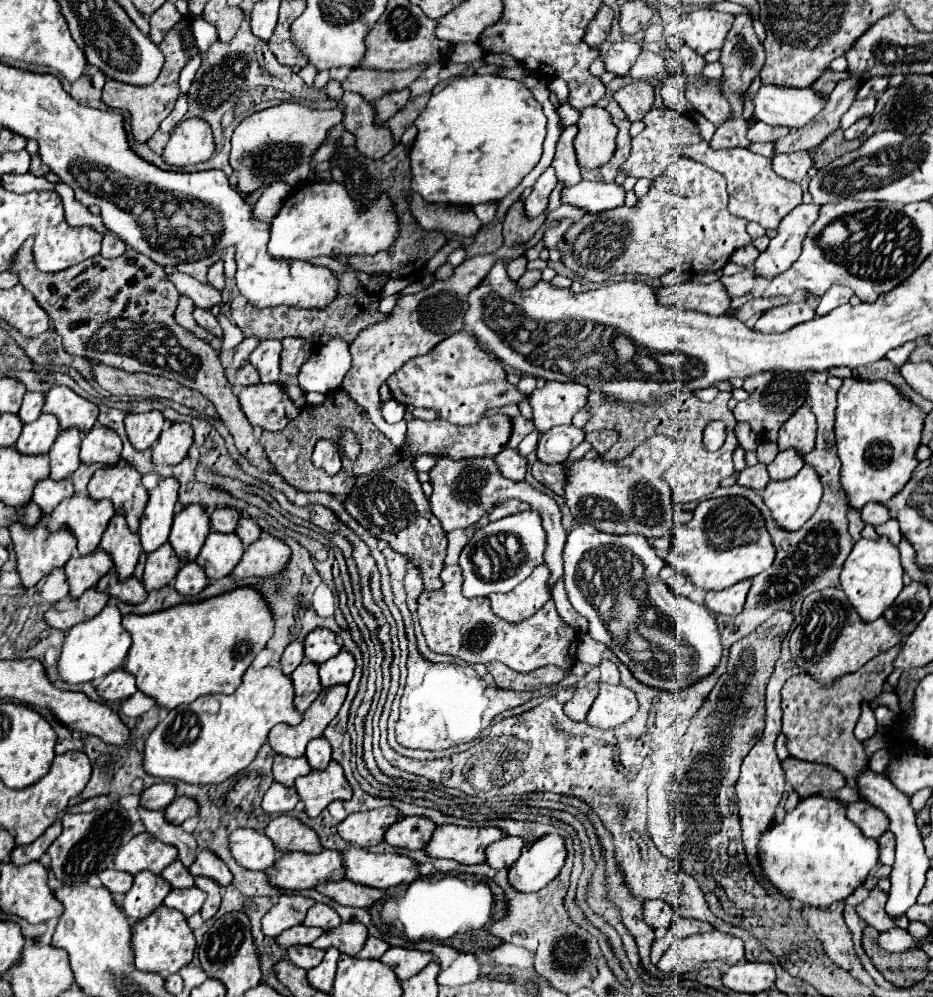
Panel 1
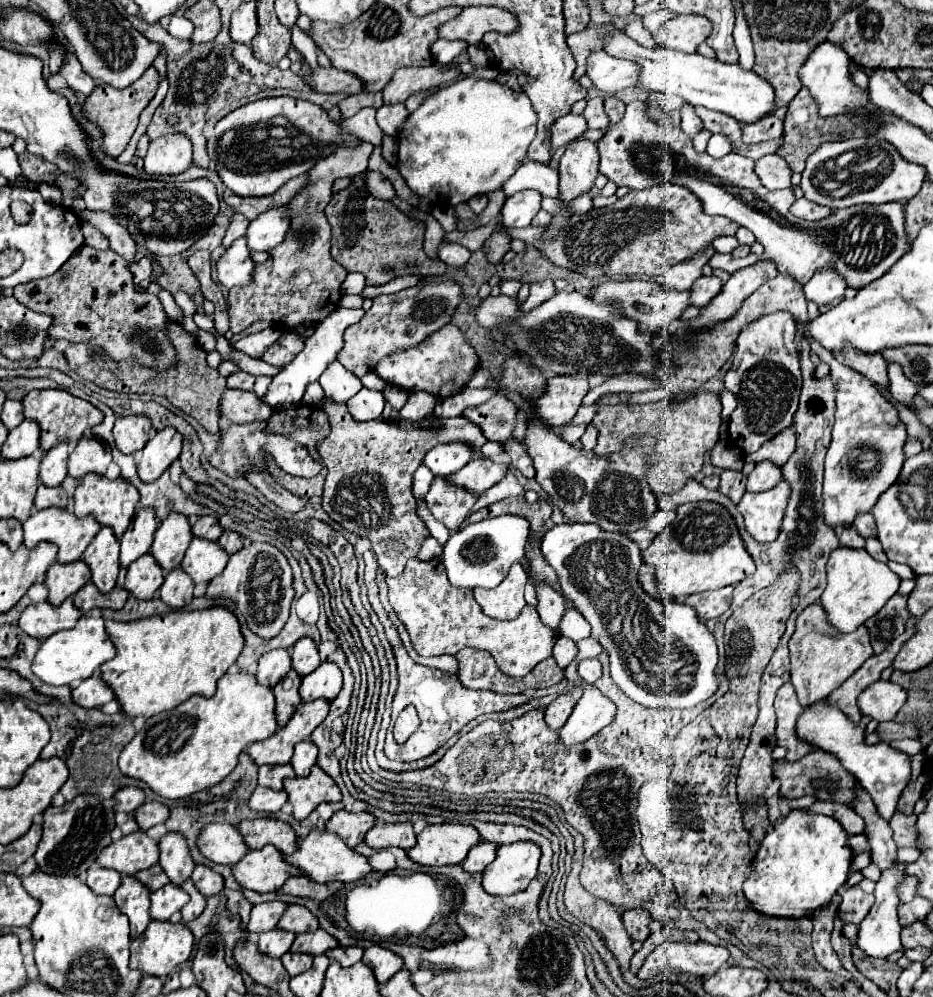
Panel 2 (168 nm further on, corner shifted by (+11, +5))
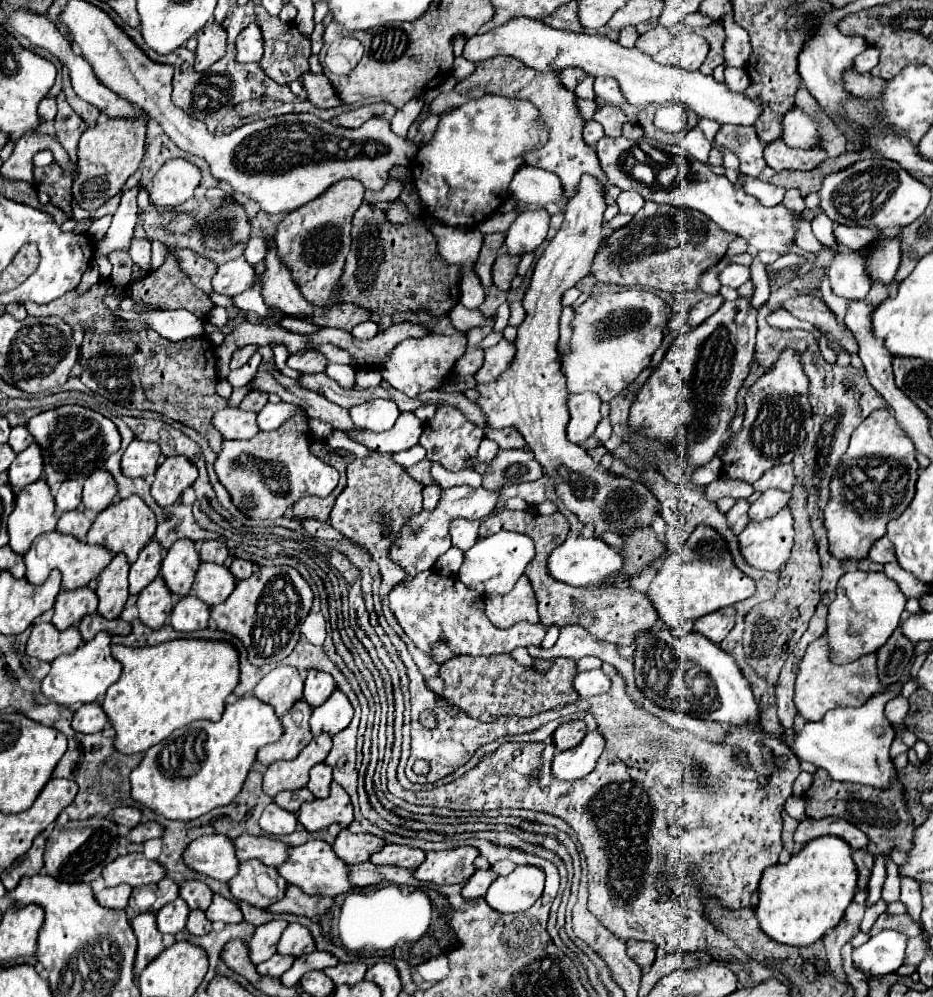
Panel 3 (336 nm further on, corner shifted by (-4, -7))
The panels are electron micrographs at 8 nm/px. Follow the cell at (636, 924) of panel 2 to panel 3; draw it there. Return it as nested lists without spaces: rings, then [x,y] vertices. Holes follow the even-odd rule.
[[[629,943],[627,955],[641,969],[649,969],[653,965],[653,961],[655,961],[655,947],[651,947],[651,943]]]

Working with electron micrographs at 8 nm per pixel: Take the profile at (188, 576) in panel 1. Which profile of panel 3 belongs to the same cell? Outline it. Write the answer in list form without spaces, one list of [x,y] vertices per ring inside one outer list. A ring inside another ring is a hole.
[[[187,595],[179,599],[179,603],[173,607],[171,613],[171,627],[175,631],[193,633],[201,631],[209,625],[209,607],[205,603],[199,603],[193,595]]]

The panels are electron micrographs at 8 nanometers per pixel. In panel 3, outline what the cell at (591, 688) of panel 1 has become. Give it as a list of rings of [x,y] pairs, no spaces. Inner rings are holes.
[[[571,721],[571,723],[563,723],[555,729],[553,733],[553,741],[555,741],[555,749],[557,751],[567,751],[575,745],[579,745],[585,737],[585,721]]]

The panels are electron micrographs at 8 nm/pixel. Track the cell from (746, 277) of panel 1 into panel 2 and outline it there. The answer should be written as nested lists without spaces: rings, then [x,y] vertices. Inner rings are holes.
[[[714,275],[700,277],[700,279],[694,281],[690,291],[692,291],[692,305],[706,307],[722,291],[722,281]]]

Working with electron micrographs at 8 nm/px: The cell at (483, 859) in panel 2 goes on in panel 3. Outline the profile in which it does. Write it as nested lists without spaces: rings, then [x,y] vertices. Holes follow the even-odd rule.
[[[487,869],[487,871],[475,871],[473,877],[463,885],[463,891],[461,895],[465,899],[477,899],[477,897],[483,897],[489,889],[489,885],[497,879],[497,873],[493,869]]]

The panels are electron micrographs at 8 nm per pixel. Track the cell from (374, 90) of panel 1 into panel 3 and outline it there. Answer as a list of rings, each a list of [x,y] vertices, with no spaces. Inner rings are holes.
[[[307,71],[299,77],[299,81],[303,83],[303,87],[307,91],[307,99],[315,107],[337,107],[337,105],[341,105],[341,99],[337,99],[335,89],[331,87],[331,83],[327,81],[327,77],[323,73]]]

